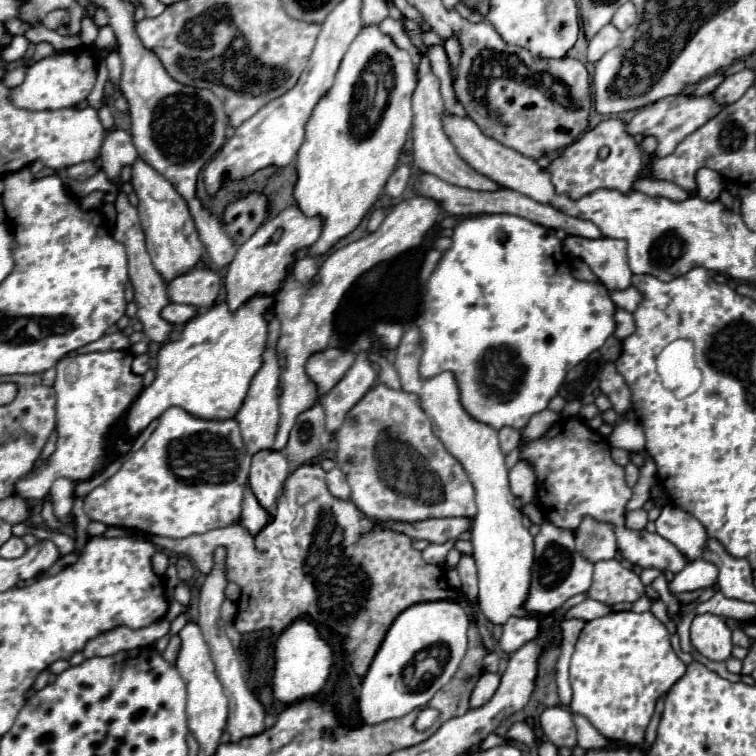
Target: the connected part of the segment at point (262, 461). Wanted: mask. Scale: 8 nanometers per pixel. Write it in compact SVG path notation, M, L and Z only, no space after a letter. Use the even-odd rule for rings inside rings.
M260 450L252 456L248 486L258 504L270 514L274 514L276 498L288 472L288 460L280 450Z

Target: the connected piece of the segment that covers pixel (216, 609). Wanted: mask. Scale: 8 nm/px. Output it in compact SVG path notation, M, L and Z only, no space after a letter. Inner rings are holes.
M218 546L216 552L214 552L214 568L212 568L210 574L206 574L204 586L200 590L200 600L198 600L200 618L198 618L198 624L202 628L206 644L210 648L210 654L212 654L212 660L214 660L214 666L216 666L216 676L222 682L224 694L228 696L228 706L230 708L228 708L226 732L230 734L232 740L240 740L240 736L254 736L256 732L264 730L264 708L258 702L258 698L254 698L252 692L248 690L244 668L242 668L242 662L240 662L240 654L232 646L230 638L226 636L224 622L220 620L220 606L226 600L226 596L224 596L226 586L228 586L228 578L226 578L226 548Z

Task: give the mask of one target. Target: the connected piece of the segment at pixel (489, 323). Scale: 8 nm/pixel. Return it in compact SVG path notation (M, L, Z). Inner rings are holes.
M494 214L494 216L476 216L472 220L462 220L452 234L452 248L448 248L442 258L440 264L436 266L436 270L432 272L428 284L426 284L426 292L424 292L424 312L422 316L416 320L422 338L424 338L424 352L420 358L420 376L422 378L432 378L444 370L452 370L452 374L458 380L460 386L460 396L462 396L462 404L466 408L466 412L484 422L490 424L492 428L502 428L502 426L512 426L516 430L524 428L526 422L530 420L532 414L544 410L550 402L552 396L556 396L560 384L564 382L564 376L568 374L570 368L574 368L576 364L580 364L590 352L598 350L606 338L614 332L616 324L614 324L614 312L616 306L612 304L608 290L604 288L604 284L600 282L578 282L570 276L570 266L566 264L568 258L562 252L562 244L560 240L554 236L552 230L538 226L530 220L524 220L520 216L510 216L510 214Z

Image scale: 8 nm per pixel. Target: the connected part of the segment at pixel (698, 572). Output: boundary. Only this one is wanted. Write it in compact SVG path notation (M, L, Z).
M694 560L674 576L674 580L668 584L668 590L670 594L680 596L682 592L700 590L714 584L718 584L718 566L706 560Z

